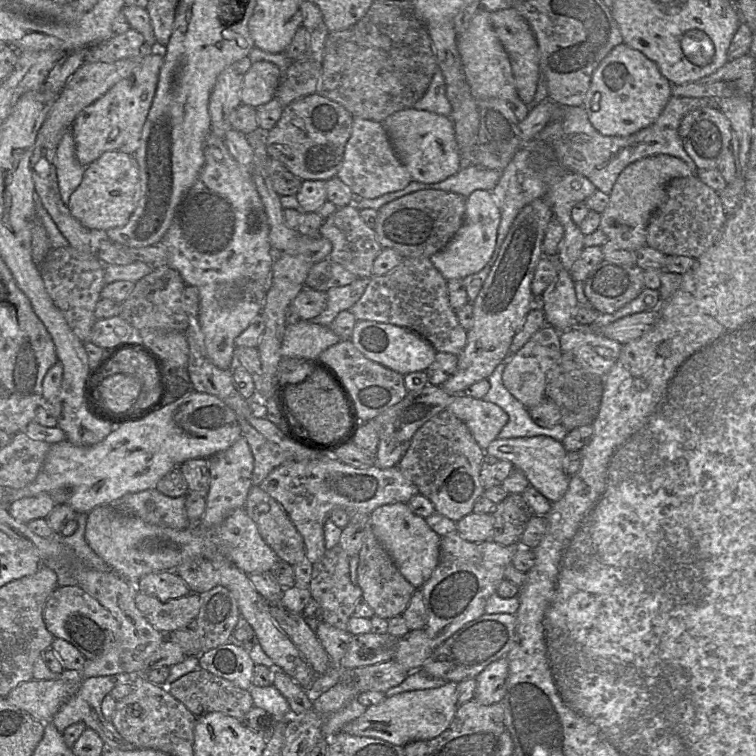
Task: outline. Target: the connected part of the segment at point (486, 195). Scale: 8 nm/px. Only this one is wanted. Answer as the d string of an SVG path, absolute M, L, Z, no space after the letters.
M481 189L473 191L466 200L465 219L461 228L445 248L430 257L430 261L446 280L464 279L479 272L494 251L499 223L500 210L492 193Z

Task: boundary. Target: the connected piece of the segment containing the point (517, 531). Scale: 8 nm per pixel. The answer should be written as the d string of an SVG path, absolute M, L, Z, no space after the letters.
M508 494L503 501L495 504L491 515L491 541L507 548L515 548L519 546L520 538L533 513L521 494Z

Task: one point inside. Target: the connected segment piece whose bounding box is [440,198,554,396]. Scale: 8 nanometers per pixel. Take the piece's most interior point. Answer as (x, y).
(505, 298)

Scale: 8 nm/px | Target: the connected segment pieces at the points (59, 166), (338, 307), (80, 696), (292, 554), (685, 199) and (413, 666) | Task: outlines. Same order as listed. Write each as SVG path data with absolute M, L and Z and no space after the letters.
M70 129L57 144L54 164L61 199L68 206L70 196L81 183L86 169L75 156L75 143Z
M358 277L348 285L330 288L326 291L326 308L310 321L330 326L339 312L349 310L360 299L369 281L370 277Z
M119 673L84 678L79 690L59 708L56 714L52 717L51 722L60 733L74 723L83 722L87 728L91 728L98 733L105 746L123 751L136 749L137 747L135 745L125 740L118 733L113 726L112 721L107 720L101 711L103 698L109 694L115 686L129 682L131 683L133 677L134 675L128 673Z
M253 485L249 490L244 509L279 560L292 566L306 560L303 537L283 507L259 485Z
M696 176L672 179L666 186L665 200L653 212L646 228L646 246L664 255L697 259L720 236L727 216L719 194Z
M425 629L412 630L399 638L397 652L393 660L410 673L421 669L434 649Z

